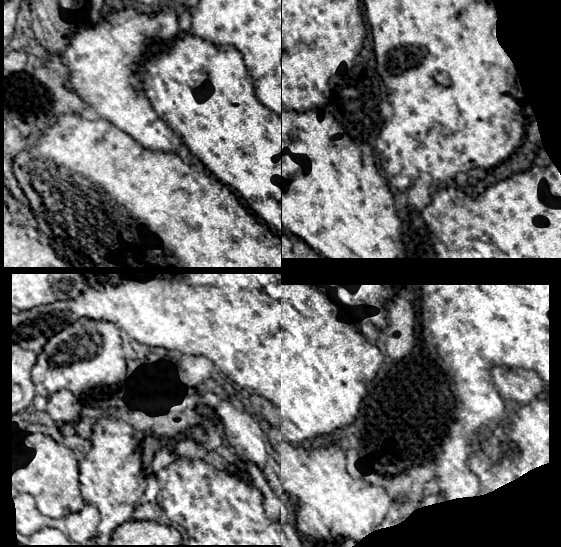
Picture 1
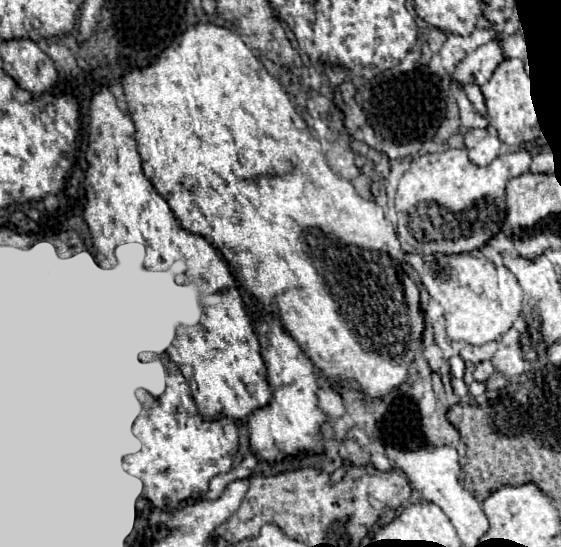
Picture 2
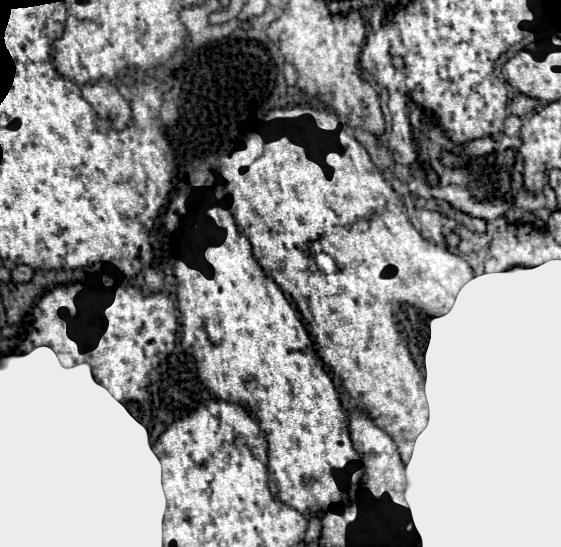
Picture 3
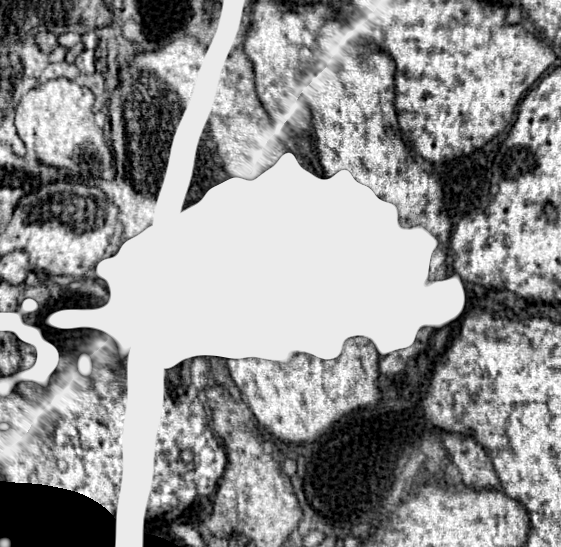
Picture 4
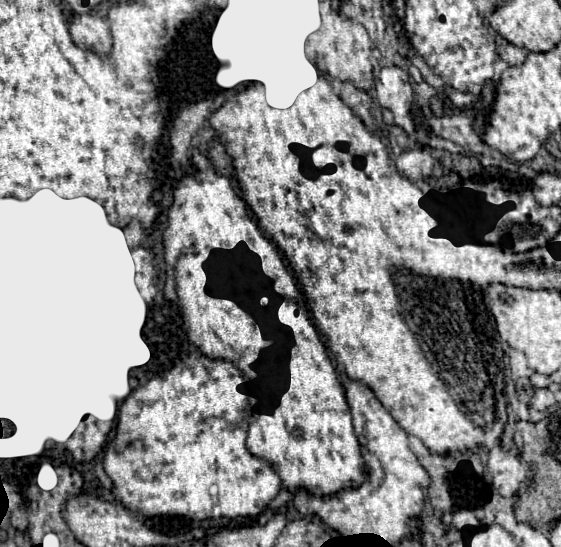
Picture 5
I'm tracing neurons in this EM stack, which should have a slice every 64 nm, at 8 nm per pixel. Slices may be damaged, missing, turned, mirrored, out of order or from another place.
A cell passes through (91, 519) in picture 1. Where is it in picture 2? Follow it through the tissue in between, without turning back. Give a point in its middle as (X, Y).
(477, 68)

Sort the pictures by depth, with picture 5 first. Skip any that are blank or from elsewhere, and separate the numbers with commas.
5, 1, 3, 4, 2

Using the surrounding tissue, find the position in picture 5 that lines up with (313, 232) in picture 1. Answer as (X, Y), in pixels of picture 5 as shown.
(250, 236)

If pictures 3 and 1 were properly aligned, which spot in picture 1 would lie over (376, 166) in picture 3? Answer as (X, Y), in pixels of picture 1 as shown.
(260, 397)

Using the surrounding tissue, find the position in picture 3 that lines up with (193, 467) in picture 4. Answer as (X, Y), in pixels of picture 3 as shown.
(390, 52)

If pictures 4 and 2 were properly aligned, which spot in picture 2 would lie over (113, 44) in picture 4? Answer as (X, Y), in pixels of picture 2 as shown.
(439, 388)

